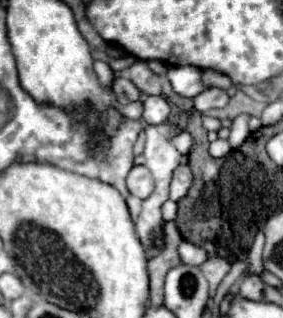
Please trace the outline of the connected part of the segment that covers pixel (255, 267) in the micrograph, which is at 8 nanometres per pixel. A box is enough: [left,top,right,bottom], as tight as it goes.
[245,232,265,274]

